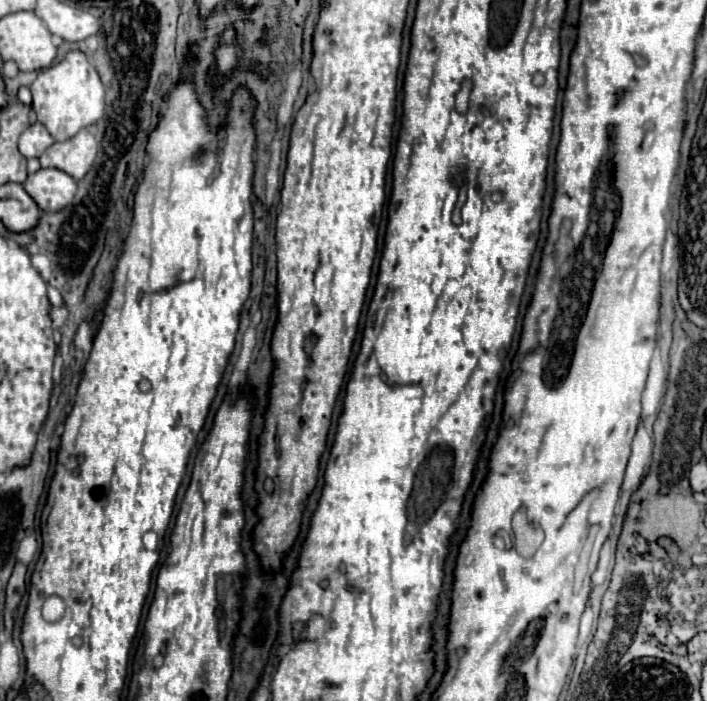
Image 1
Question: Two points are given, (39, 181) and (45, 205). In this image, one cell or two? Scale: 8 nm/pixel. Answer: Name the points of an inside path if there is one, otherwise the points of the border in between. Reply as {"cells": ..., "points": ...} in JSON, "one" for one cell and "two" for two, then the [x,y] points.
{"cells":"one","points":[[41,195]]}

